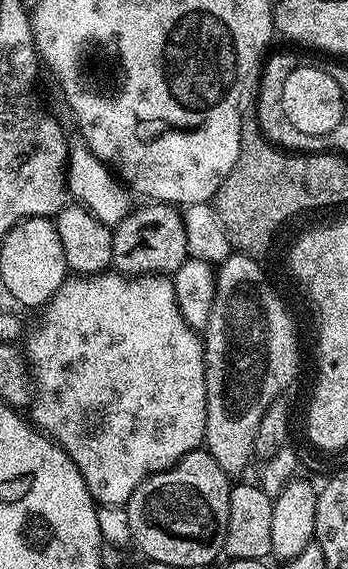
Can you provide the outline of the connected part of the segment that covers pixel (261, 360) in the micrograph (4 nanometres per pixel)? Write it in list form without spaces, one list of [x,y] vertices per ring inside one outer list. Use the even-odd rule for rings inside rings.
[[[232,254],[218,265],[215,273],[217,294],[203,340],[203,365],[207,387],[207,425],[205,426],[205,451],[225,470],[228,478],[239,478],[247,463],[255,456],[257,426],[261,417],[283,391],[295,380],[299,372],[299,336],[295,333],[295,320],[273,285],[267,281],[258,259],[253,256]]]

